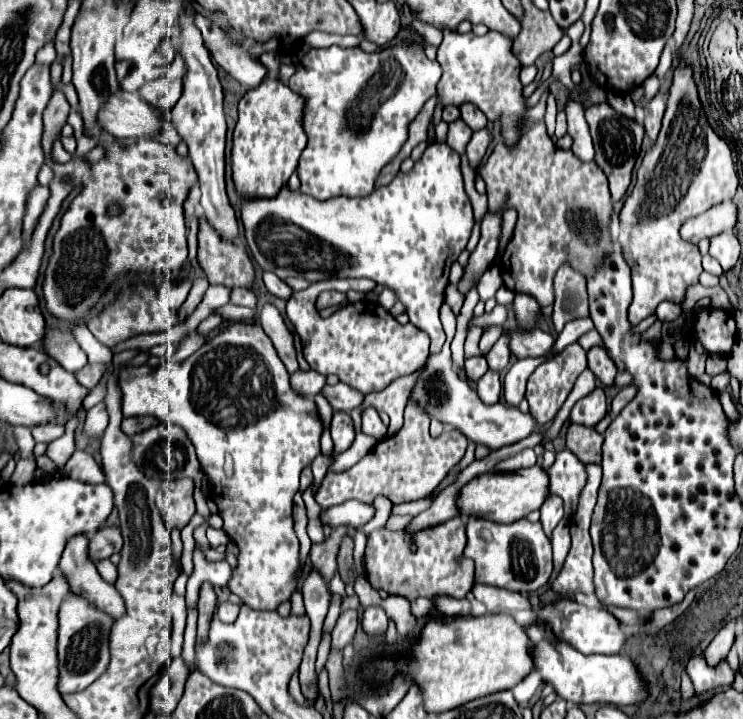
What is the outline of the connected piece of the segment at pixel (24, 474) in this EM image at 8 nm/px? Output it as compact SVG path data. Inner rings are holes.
M18 460L18 464L16 464L16 470L14 470L14 474L12 474L12 484L20 484L20 486L24 486L24 484L30 484L32 482L32 474L34 474L34 462L32 460Z

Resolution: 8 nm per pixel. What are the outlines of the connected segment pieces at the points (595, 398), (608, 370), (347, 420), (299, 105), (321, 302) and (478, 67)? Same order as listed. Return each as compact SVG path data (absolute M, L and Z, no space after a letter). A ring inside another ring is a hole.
M596 388L582 400L578 400L568 416L568 424L584 424L594 426L598 420L606 416L606 394L602 388Z
M594 346L594 348L588 350L588 368L606 386L610 386L614 382L614 376L618 372L614 362L608 358L608 354L606 354L606 350L602 346Z
M334 412L330 430L332 430L332 440L334 440L336 452L344 452L346 448L350 448L356 434L354 434L352 418L350 418L348 412Z
M268 76L260 88L248 90L242 96L238 112L240 116L232 146L232 178L236 182L236 190L248 198L276 196L296 170L298 158L308 144L308 136L302 126L304 98L292 92L292 88L276 76Z
M322 292L318 298L316 298L316 310L324 310L328 306L336 306L340 304L342 300L346 300L346 294L342 292Z
M444 28L444 40L438 48L438 62L444 70L438 96L444 106L454 104L460 106L464 102L476 104L490 122L502 118L502 136L506 144L514 144L520 136L518 120L524 116L524 98L522 98L522 84L518 80L520 62L512 54L510 46L512 40L500 36L498 32L488 32L486 36L476 36L474 32L460 34L456 30Z

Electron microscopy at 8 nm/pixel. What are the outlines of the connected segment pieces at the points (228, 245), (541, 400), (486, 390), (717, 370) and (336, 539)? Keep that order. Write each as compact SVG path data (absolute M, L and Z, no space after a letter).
M200 212L198 214L198 264L206 274L206 280L210 284L220 284L226 288L248 288L252 290L254 280L256 280L256 272L254 272L254 264L248 256L248 252L238 246L236 242L228 242L224 240L216 228L212 228L212 224L208 224L206 216Z
M574 342L566 346L560 354L556 354L556 358L546 360L532 372L532 376L528 378L528 386L526 386L526 400L530 404L530 414L538 420L538 426L546 426L548 422L554 420L554 416L566 402L568 394L572 392L574 382L582 374L582 370L586 370L586 350L582 350L582 346Z
M488 370L478 382L478 394L486 404L496 404L500 400L500 392L502 392L502 384L500 384L500 376L498 372Z
M708 354L705 372L714 377L727 369L727 357L723 354Z
M344 526L332 528L332 536L322 544L312 544L312 550L310 550L312 566L322 574L328 590L330 590L330 580L336 574L336 552L344 534L346 534Z

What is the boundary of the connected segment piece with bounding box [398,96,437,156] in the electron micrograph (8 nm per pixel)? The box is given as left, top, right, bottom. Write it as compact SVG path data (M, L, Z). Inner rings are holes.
M432 96L432 98L424 104L422 112L420 112L420 114L416 116L416 120L410 124L408 140L406 140L406 144L402 146L402 150L400 150L398 156L410 156L412 148L416 148L420 142L426 142L426 140L428 140L428 124L432 122L432 114L434 114L436 104L437 96Z

